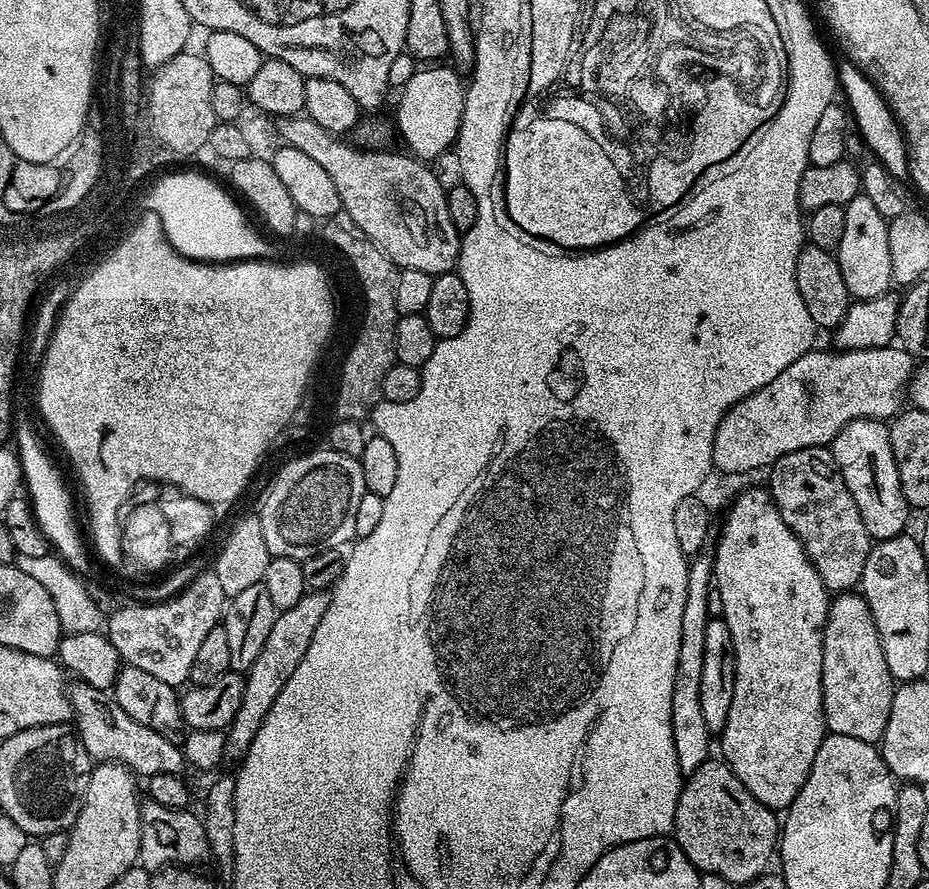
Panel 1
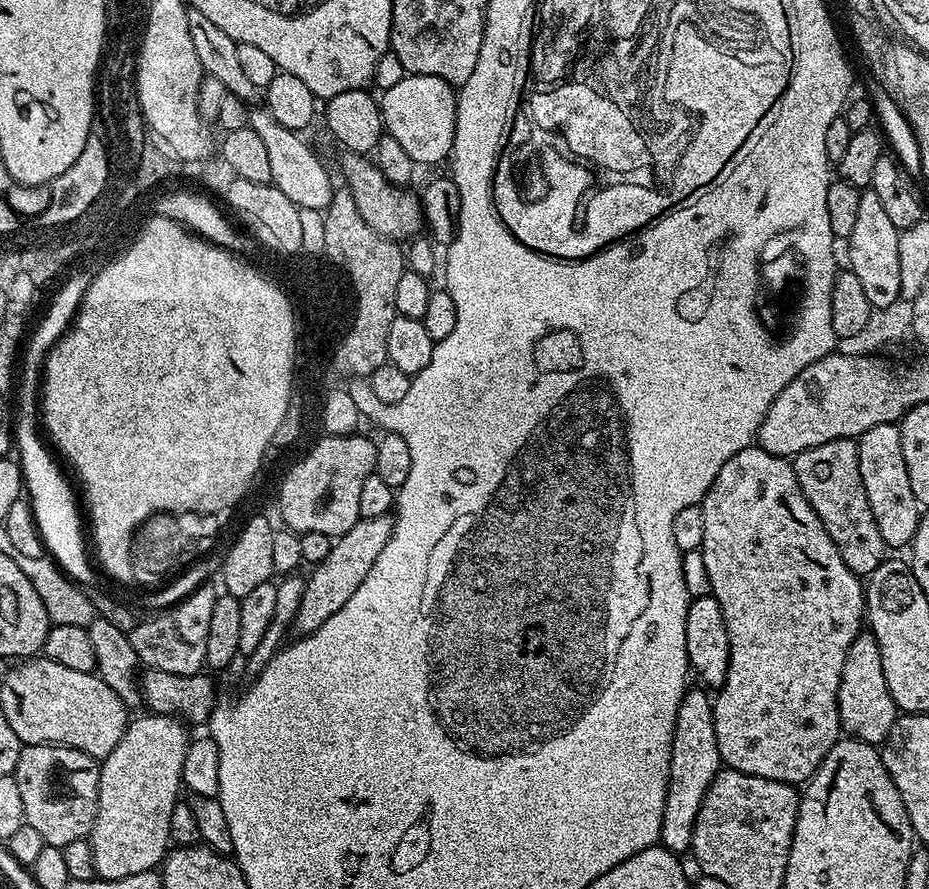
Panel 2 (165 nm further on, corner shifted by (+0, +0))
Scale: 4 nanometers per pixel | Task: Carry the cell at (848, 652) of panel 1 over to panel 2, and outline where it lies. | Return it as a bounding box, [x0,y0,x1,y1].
[838,630,898,746]

